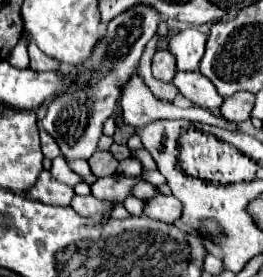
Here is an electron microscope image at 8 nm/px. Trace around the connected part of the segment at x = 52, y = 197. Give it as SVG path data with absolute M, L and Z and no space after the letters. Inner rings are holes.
M43 170L39 176L39 182L25 196L35 198L39 202L53 204L53 206L71 206L75 192L73 192L73 188L53 180L53 176L47 170Z

